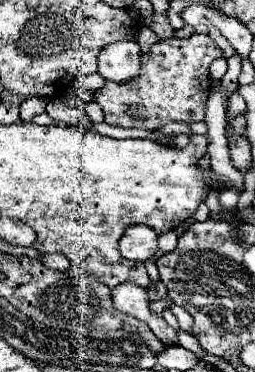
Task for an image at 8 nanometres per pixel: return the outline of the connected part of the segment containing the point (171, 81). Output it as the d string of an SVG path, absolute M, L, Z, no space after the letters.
M209 35L157 41L141 55L141 73L129 83L107 83L95 91L95 103L105 113L105 123L155 131L171 121L195 123L205 119L205 103L211 91L209 65L221 57L221 47Z

